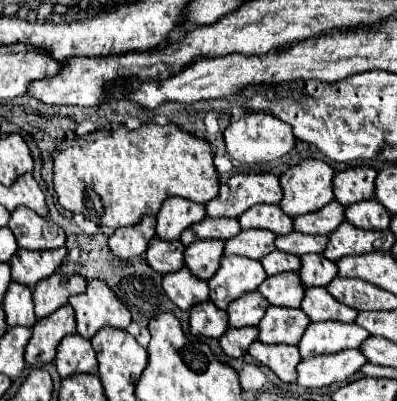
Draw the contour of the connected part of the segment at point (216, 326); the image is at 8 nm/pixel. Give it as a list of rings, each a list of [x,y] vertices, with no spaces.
[[[204,301],[190,309],[190,331],[194,335],[220,339],[226,329],[228,329],[228,313],[218,311],[214,303]]]

